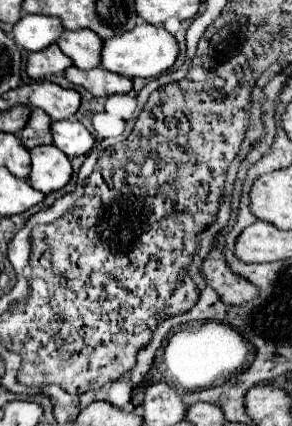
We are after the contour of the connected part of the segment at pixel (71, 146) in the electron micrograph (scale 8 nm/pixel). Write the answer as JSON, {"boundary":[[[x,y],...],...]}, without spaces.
{"boundary":[[[74,117],[64,121],[52,121],[52,137],[54,145],[62,149],[68,157],[88,155],[96,143],[94,135]]]}

